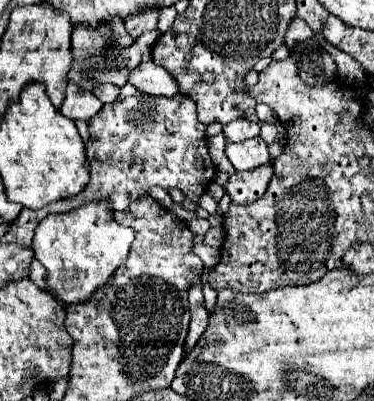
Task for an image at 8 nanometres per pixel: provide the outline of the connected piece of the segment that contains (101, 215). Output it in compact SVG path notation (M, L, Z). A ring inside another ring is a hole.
M95 200L83 204L69 214L49 214L37 226L33 236L35 258L47 268L49 288L65 304L87 300L99 286L103 286L115 268L119 268L129 254L133 230L115 222L111 200Z

